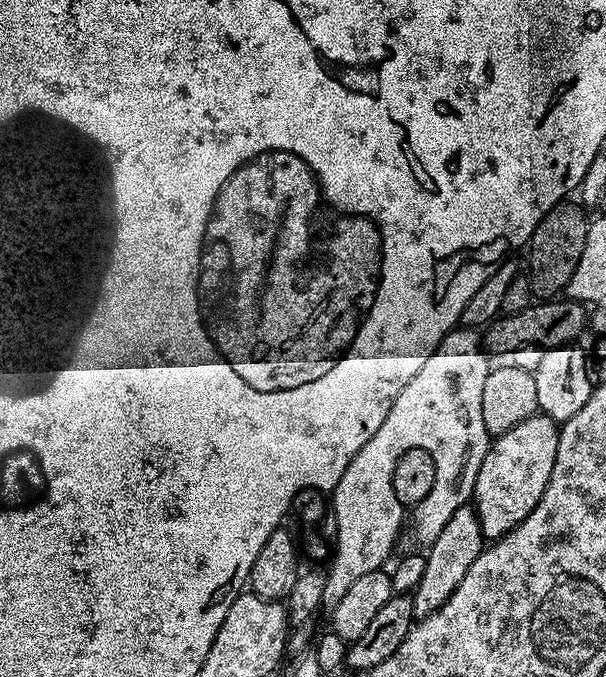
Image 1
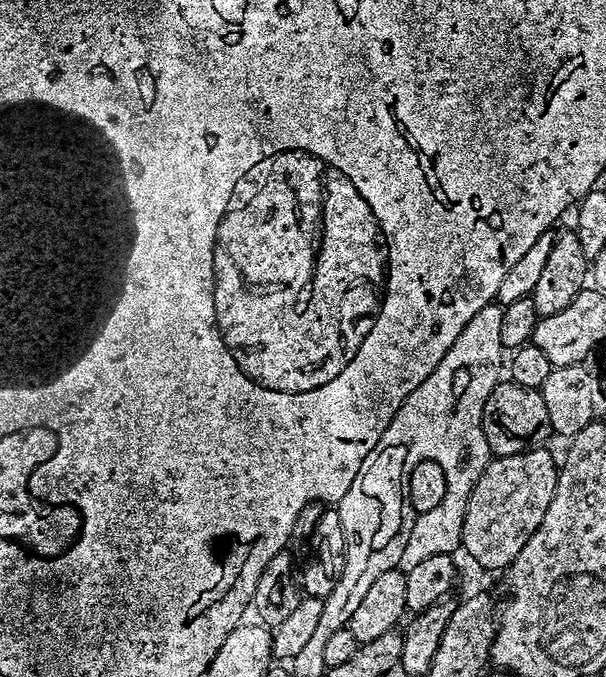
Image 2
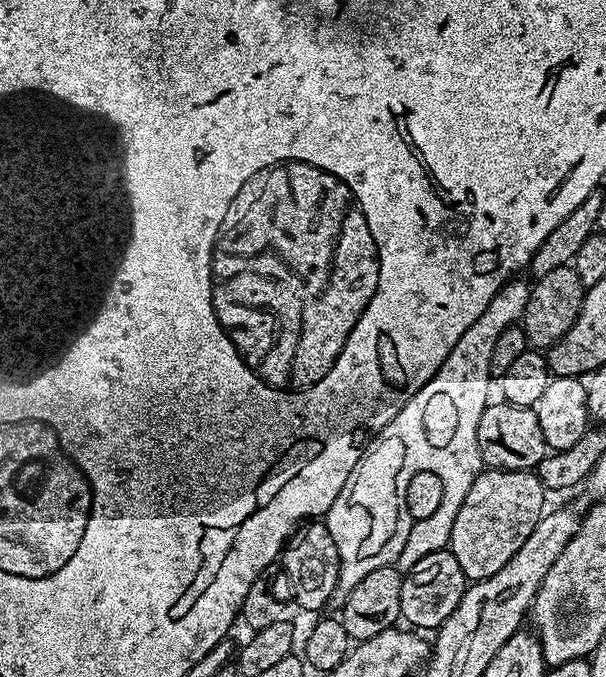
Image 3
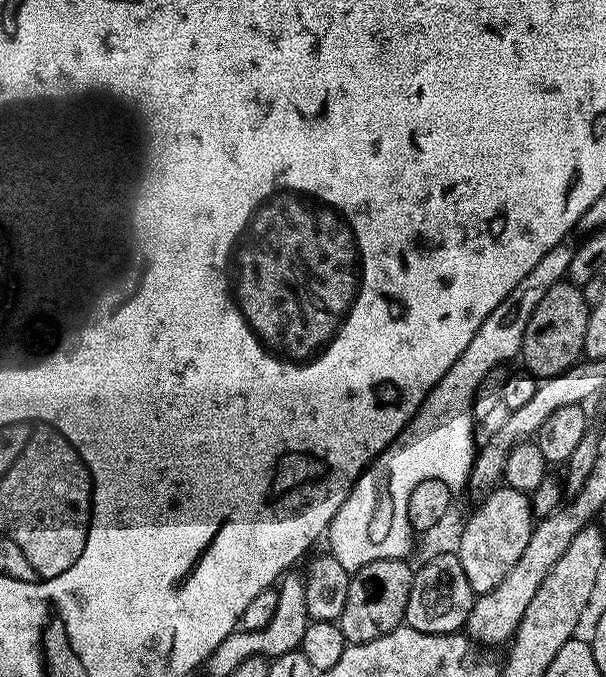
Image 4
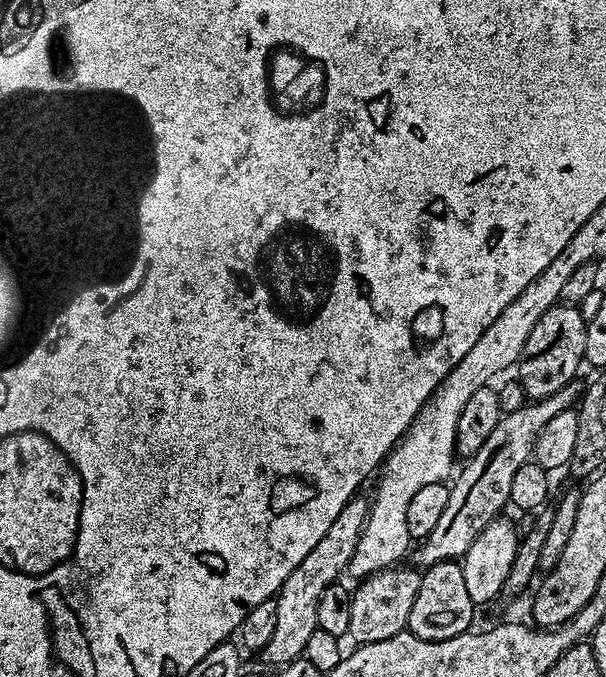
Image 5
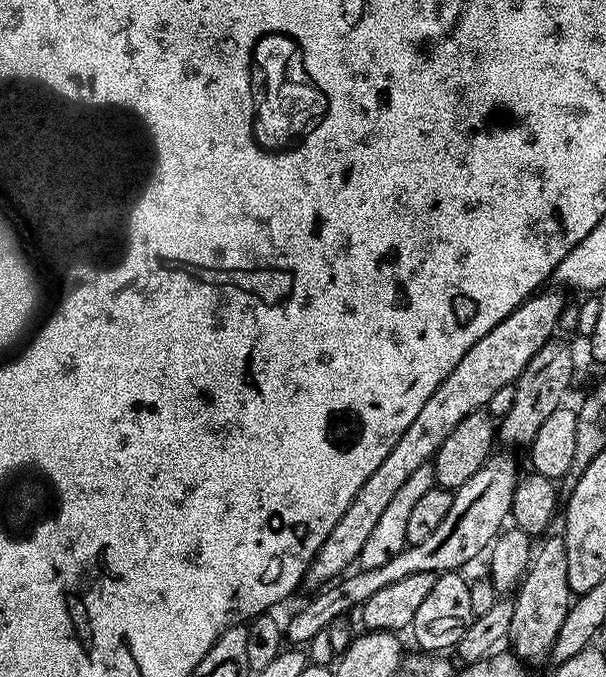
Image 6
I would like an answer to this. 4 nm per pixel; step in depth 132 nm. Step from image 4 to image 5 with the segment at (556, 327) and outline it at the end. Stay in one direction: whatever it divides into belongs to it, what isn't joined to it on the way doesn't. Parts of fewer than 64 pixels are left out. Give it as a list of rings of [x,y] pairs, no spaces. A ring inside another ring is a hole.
[[[557,302],[553,308],[546,310],[546,314],[542,314],[542,318],[538,318],[538,322],[534,322],[534,330],[530,330],[530,338],[526,338],[526,346],[518,361],[518,379],[525,397],[533,401],[545,399],[577,379],[576,371],[580,364],[585,363],[587,329],[588,321],[579,307],[565,302]]]

